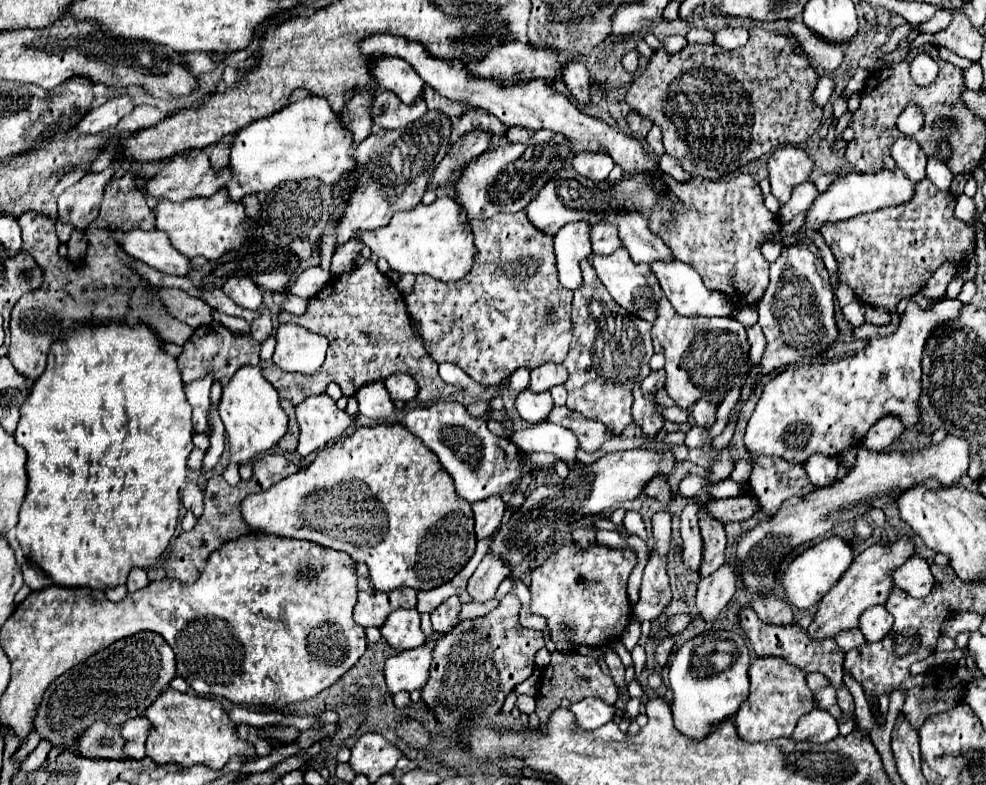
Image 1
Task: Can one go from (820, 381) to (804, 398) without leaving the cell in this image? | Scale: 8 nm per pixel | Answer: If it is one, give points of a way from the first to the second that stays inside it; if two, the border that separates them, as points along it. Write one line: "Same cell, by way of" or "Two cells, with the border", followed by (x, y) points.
Same cell, by way of (813, 389)

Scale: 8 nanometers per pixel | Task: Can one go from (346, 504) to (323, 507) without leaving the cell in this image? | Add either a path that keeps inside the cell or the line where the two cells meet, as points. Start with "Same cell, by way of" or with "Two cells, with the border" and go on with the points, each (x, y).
Same cell, by way of (334, 506)

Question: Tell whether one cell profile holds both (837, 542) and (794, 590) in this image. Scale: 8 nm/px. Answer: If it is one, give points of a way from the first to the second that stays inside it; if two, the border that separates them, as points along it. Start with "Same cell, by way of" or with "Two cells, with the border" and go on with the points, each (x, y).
Same cell, by way of (816, 566)

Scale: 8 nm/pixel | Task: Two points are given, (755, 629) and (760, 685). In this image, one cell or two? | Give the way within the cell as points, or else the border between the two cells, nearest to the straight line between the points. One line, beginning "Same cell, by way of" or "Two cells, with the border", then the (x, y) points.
Two cells, with the border (759, 657), (777, 657), (778, 659), (783, 659), (786, 663), (792, 664), (794, 667), (800, 668), (803, 672), (806, 673)

